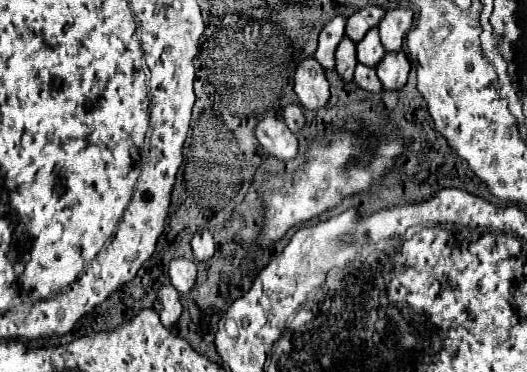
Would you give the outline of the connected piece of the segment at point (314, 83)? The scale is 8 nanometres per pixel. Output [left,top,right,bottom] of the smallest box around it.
[293,59,329,111]

